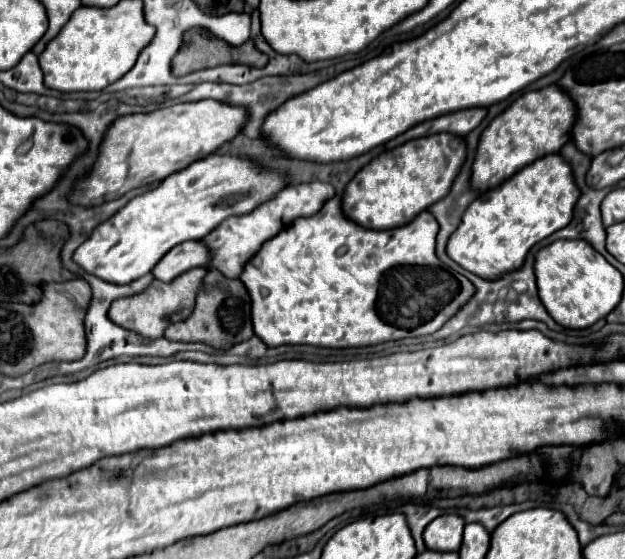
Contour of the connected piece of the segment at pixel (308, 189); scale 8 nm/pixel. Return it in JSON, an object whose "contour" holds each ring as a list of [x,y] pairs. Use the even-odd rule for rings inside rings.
{"contour":[[[310,181],[310,183],[290,185],[282,189],[280,193],[276,193],[272,199],[258,205],[254,211],[242,217],[236,215],[236,217],[224,219],[224,223],[220,223],[218,229],[210,231],[206,239],[200,239],[202,243],[206,243],[206,247],[210,247],[210,267],[208,269],[222,271],[222,275],[226,275],[228,279],[238,279],[238,275],[244,269],[244,263],[260,249],[260,245],[266,239],[274,237],[278,231],[290,225],[296,217],[308,217],[308,215],[318,213],[318,209],[322,209],[322,205],[332,197],[334,197],[334,187],[330,183]]]}

